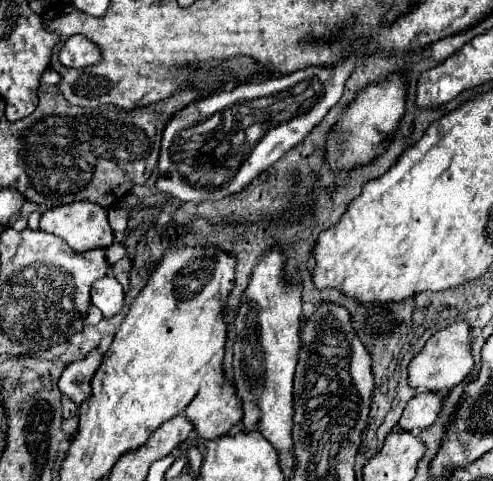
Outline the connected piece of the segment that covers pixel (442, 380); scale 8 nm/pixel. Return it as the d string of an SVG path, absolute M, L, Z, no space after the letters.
M455 322L439 332L435 332L423 350L409 362L407 366L407 382L411 388L419 388L421 392L433 392L437 396L445 396L451 388L461 384L465 376L473 368L473 356L471 356L471 342L469 342L471 328L467 322Z

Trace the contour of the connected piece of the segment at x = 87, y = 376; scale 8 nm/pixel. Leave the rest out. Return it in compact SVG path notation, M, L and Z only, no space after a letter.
M93 350L87 358L67 364L59 378L59 390L65 396L73 398L75 404L81 404L91 394L89 382L93 378L95 370L99 368L99 362L101 362L101 354L97 350Z

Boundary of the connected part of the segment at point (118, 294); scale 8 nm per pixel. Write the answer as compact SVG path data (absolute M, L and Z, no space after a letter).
M105 276L97 280L97 284L93 284L91 302L103 312L103 318L113 318L123 308L123 296L125 294L121 284L115 278Z

